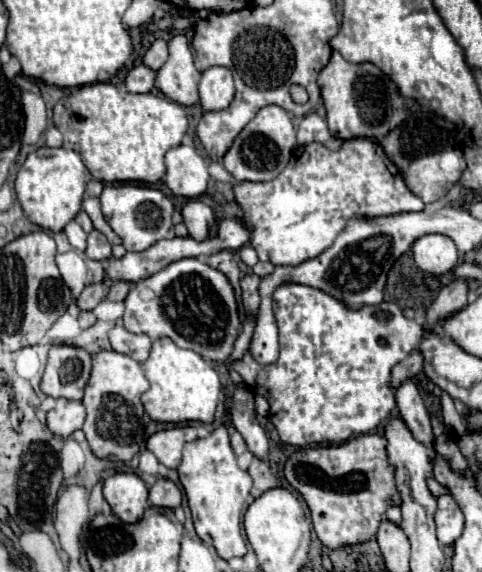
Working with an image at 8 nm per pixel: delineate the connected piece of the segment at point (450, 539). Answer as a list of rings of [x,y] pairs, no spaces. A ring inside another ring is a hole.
[[[446,492],[438,498],[436,528],[438,528],[438,540],[442,546],[454,544],[464,528],[464,514],[450,492]]]

